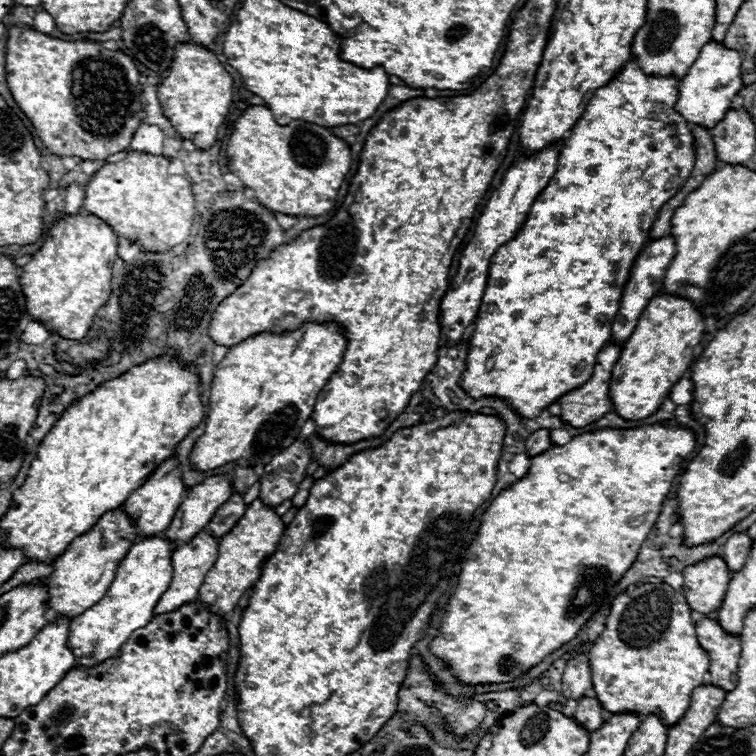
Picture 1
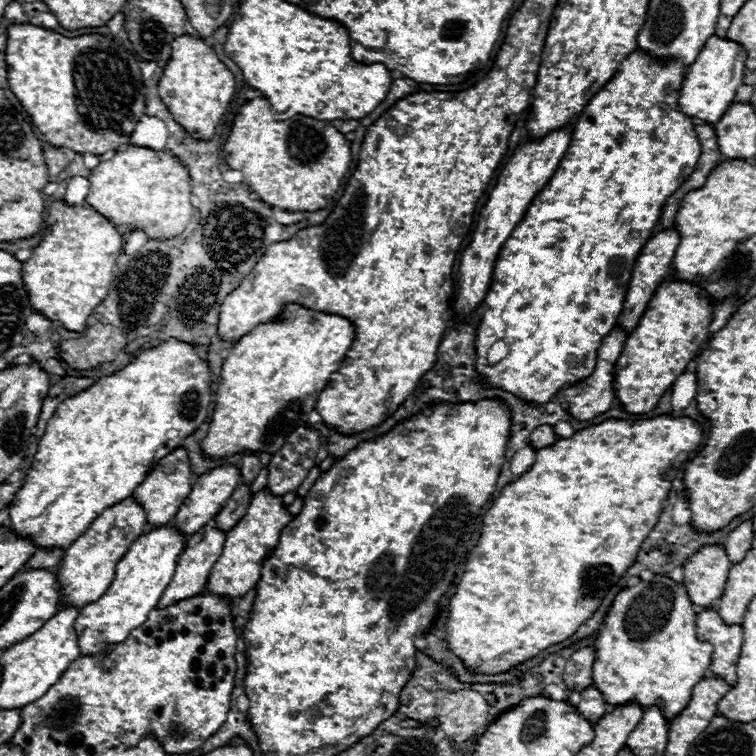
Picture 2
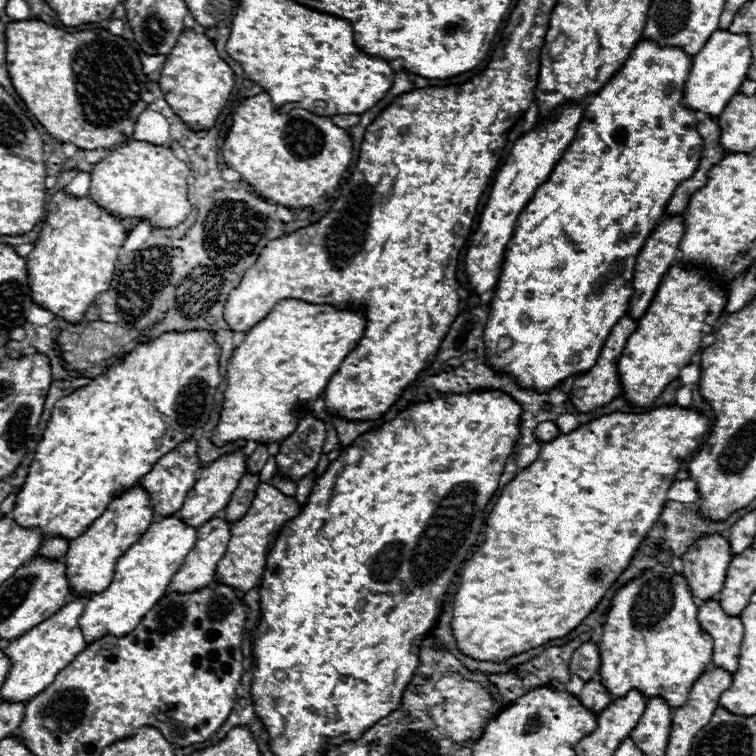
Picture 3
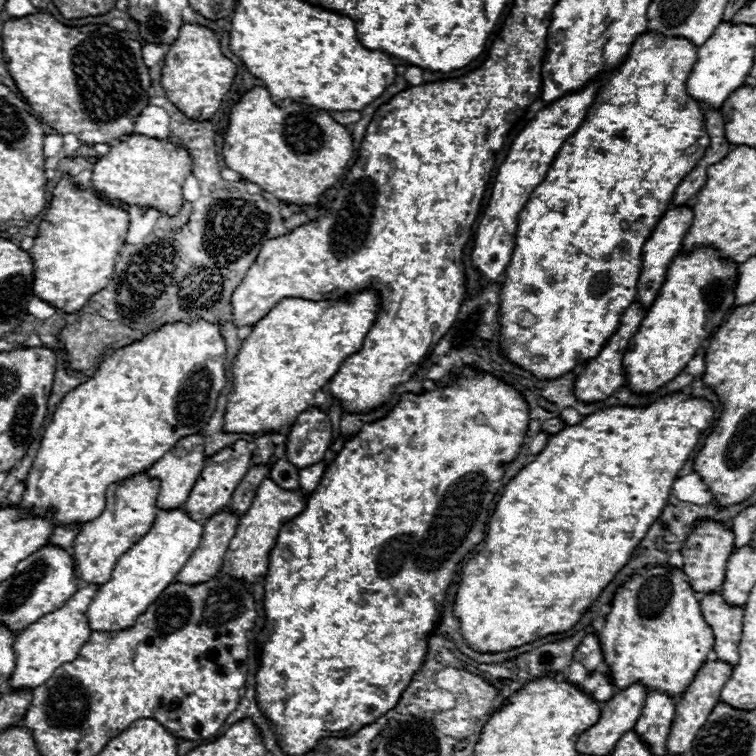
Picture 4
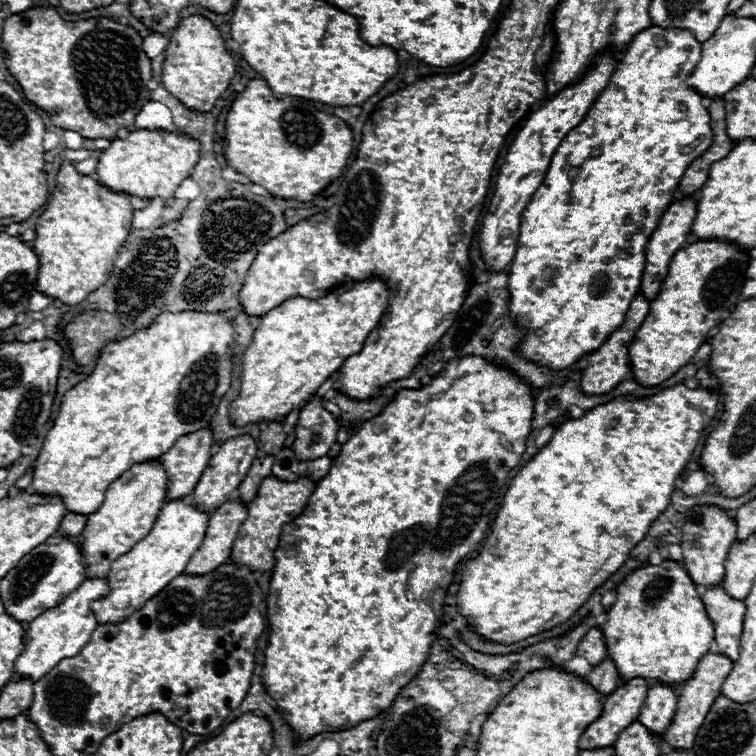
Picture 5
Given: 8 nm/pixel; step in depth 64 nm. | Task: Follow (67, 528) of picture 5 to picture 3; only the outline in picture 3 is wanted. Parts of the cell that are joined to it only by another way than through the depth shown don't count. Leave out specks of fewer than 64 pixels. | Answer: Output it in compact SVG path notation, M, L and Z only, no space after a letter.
M52 538L52 540L42 542L38 556L46 556L48 560L60 560L64 558L66 550L68 550L68 542L64 542L64 538Z

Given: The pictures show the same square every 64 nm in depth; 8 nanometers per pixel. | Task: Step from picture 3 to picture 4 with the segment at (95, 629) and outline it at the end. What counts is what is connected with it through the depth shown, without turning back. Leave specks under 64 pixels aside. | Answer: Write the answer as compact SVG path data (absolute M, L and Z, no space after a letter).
M172 510L172 514L158 514L148 534L118 558L110 582L106 582L92 598L86 612L90 630L116 632L134 626L136 618L144 614L146 608L166 590L190 554L198 548L202 540L202 528L204 526L200 522L192 522L182 510Z

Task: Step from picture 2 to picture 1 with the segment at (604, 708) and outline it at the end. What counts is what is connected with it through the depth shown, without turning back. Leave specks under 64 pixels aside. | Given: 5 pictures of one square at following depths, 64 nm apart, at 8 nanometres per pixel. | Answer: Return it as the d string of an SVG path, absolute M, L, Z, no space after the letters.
M584 696L584 700L578 702L578 708L574 712L574 720L582 728L586 728L590 734L604 724L604 718L606 718L606 712L600 708L596 698L586 698Z

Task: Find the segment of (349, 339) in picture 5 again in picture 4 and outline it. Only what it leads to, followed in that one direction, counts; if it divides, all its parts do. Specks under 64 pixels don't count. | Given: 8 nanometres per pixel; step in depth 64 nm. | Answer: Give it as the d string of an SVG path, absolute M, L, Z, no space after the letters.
M362 292L348 296L344 300L302 300L286 298L278 302L268 316L254 324L250 336L242 342L236 360L232 364L232 392L228 394L228 406L224 414L224 432L236 434L280 434L284 428L294 426L296 418L314 406L316 392L326 386L326 382L338 372L340 364L360 350L366 332L370 330L374 316L378 312L376 292Z

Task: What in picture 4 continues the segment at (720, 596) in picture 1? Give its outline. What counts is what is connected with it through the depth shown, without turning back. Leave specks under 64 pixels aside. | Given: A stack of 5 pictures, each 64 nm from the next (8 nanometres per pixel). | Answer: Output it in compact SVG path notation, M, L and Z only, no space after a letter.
M700 522L698 528L688 536L688 542L684 544L682 556L684 556L684 574L688 576L690 586L694 588L694 592L716 592L722 582L724 582L724 574L726 574L726 562L730 558L734 550L734 534L730 530L726 530L722 524L718 522Z

